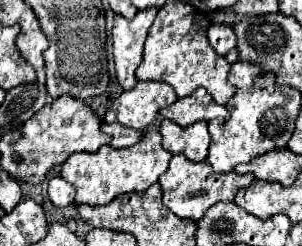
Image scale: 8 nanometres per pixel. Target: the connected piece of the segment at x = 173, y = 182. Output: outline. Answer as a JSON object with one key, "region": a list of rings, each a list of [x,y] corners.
{"region":[[[173,156],[167,172],[159,178],[159,186],[163,190],[163,204],[175,216],[199,220],[209,206],[213,206],[217,202],[233,202],[239,188],[247,188],[253,180],[255,180],[253,174],[239,176],[233,170],[217,174],[217,172],[211,170],[211,166],[207,162],[191,162],[183,156]]]}

